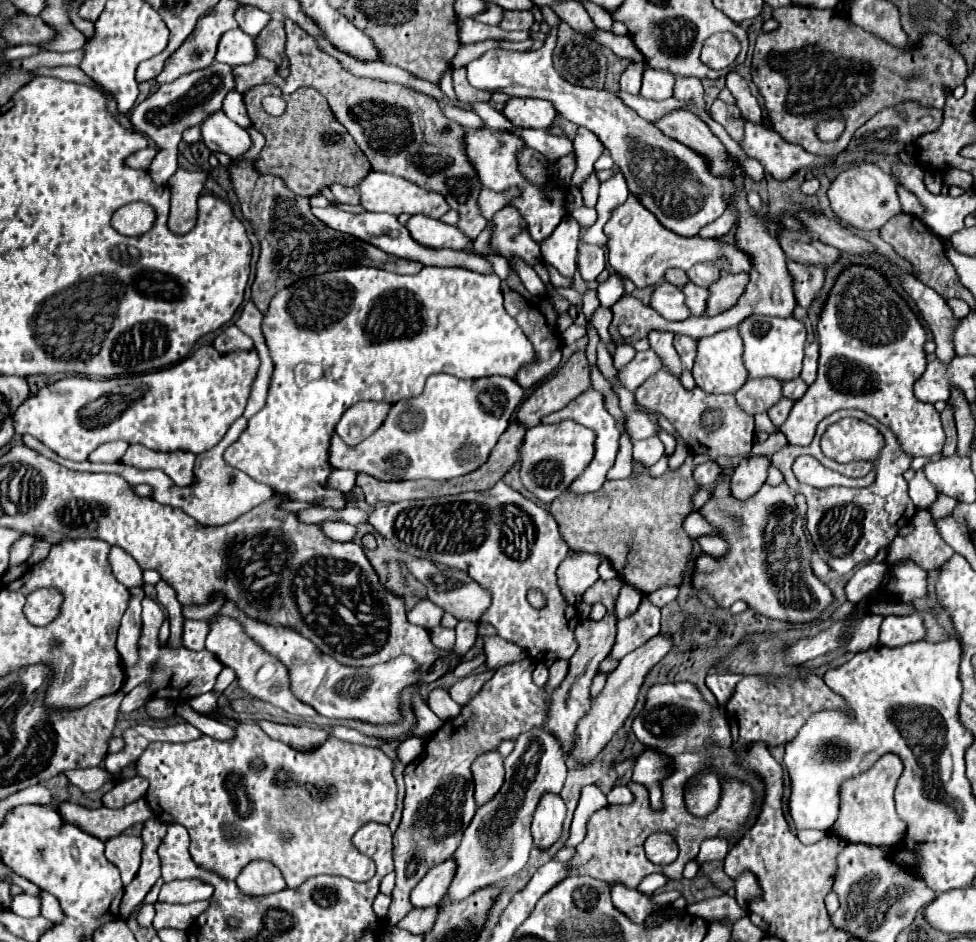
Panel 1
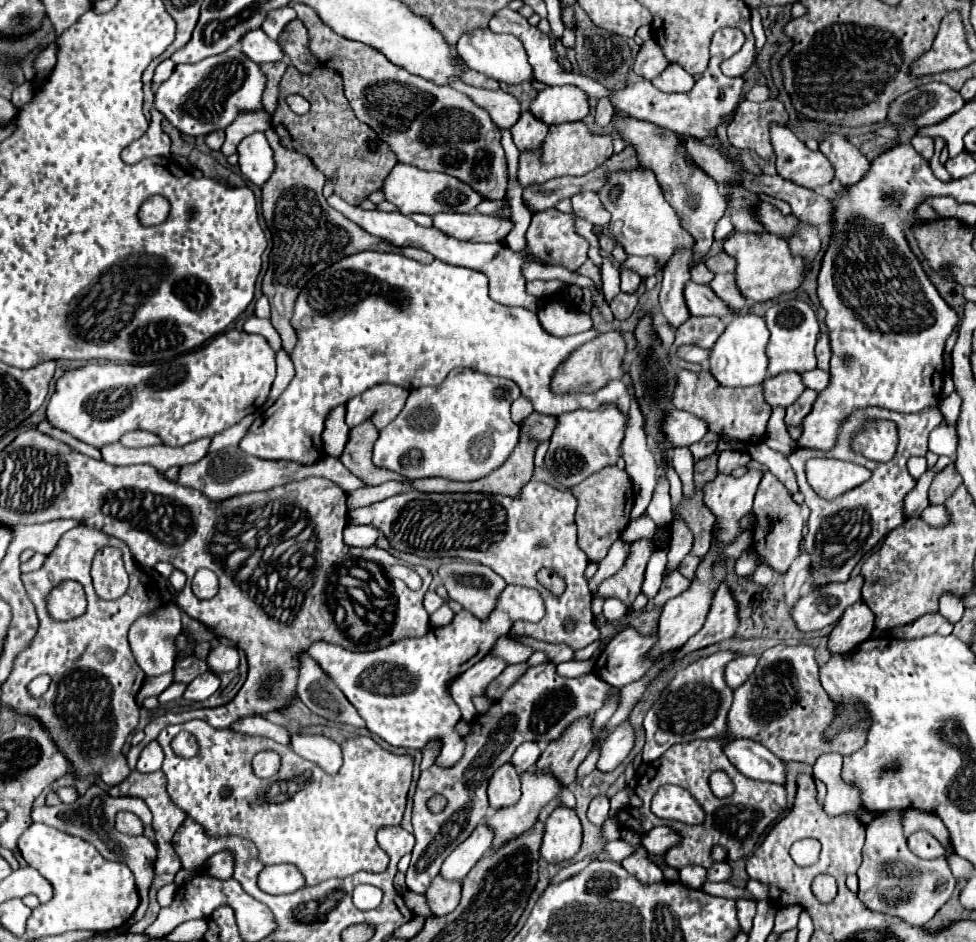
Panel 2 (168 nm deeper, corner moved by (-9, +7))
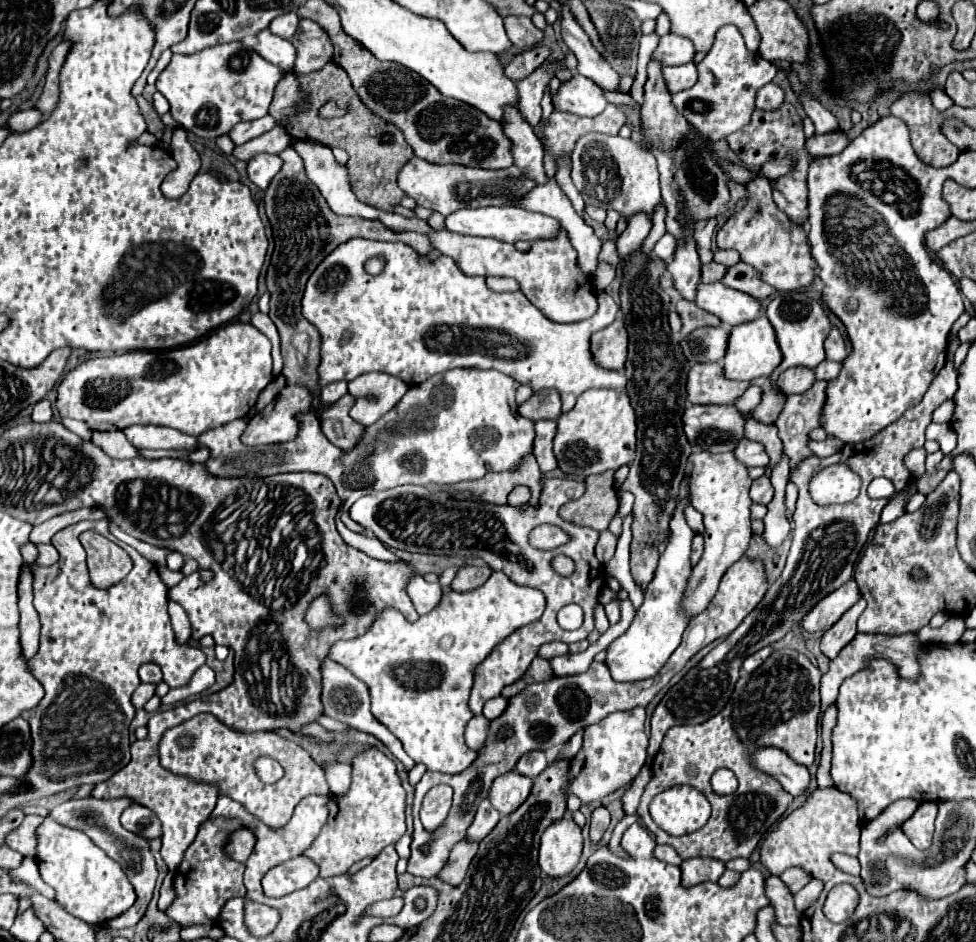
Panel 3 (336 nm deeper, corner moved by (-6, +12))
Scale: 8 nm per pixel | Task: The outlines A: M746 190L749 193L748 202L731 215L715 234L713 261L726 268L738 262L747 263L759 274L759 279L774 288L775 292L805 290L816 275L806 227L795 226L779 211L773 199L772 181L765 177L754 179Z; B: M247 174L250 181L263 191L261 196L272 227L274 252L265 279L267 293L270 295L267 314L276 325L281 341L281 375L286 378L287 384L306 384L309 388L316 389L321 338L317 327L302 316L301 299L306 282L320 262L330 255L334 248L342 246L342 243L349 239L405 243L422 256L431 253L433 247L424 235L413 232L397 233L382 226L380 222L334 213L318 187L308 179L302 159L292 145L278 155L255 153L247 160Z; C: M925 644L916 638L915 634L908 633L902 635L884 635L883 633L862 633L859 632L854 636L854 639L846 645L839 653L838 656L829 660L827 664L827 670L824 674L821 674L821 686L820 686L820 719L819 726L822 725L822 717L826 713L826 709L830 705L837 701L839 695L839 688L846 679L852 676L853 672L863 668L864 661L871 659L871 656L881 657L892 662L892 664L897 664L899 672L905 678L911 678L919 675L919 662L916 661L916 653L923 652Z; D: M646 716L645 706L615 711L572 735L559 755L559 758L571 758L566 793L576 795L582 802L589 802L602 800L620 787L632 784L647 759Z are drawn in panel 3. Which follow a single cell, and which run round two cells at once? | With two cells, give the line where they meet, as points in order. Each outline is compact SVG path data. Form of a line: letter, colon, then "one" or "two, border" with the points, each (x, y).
A: two, border (716, 248), (733, 248), (739, 254), (741, 261)
B: two, border (278, 155), (282, 164), (263, 192)
C: one
D: two, border (585, 729), (582, 744), (572, 758)

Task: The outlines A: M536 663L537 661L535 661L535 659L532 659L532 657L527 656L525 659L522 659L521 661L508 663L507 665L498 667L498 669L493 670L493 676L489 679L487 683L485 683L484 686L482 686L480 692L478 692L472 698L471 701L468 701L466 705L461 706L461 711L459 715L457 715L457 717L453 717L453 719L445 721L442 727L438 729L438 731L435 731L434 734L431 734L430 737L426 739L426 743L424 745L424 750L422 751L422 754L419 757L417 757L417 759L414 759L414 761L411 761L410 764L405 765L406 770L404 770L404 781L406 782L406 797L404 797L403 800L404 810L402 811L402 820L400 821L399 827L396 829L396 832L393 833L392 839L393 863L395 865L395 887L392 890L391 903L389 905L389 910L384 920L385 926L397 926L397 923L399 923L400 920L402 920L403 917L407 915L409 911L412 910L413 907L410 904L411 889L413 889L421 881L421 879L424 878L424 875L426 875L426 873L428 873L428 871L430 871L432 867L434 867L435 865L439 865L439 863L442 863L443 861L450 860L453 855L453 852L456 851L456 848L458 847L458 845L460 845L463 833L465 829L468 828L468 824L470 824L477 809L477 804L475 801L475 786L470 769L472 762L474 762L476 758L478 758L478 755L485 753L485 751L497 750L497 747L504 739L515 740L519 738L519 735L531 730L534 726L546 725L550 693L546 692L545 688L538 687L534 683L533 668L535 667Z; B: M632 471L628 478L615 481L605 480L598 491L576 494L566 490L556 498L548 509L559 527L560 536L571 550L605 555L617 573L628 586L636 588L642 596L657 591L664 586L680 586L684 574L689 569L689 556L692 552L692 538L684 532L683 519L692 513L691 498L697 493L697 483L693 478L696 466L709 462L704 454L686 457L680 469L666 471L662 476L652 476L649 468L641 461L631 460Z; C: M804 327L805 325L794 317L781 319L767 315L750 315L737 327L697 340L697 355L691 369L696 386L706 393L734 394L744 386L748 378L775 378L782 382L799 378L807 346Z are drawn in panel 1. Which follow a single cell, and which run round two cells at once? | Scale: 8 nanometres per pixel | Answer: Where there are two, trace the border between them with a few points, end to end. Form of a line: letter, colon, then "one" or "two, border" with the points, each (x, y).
A: one
B: one
C: two, border (737, 327), (742, 341), (742, 363), (749, 377)

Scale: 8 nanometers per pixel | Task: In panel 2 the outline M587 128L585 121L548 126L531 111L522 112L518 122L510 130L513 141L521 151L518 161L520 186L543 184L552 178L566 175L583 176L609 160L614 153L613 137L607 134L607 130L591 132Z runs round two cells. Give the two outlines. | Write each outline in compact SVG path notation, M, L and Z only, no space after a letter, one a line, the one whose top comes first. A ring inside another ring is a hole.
M531 111L522 112L518 122L510 130L513 141L520 151L540 149L548 133L548 125L537 119Z
M585 121L564 122L548 126L548 133L540 149L521 151L518 161L520 186L543 184L552 178L566 175L583 176L609 160L614 153L613 137L607 134L607 130L591 132L587 128Z

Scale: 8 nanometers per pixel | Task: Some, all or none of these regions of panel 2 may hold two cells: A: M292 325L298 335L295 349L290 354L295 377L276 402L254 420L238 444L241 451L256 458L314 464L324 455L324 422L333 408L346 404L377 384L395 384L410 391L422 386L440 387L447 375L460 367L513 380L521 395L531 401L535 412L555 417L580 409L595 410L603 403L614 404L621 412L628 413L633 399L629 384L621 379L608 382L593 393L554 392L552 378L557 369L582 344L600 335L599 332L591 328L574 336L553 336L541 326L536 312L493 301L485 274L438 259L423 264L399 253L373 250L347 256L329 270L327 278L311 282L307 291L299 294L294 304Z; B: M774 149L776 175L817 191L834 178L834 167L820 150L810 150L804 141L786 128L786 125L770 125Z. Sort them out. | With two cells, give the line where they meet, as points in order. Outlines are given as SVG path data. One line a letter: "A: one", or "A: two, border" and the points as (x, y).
A: one
B: one

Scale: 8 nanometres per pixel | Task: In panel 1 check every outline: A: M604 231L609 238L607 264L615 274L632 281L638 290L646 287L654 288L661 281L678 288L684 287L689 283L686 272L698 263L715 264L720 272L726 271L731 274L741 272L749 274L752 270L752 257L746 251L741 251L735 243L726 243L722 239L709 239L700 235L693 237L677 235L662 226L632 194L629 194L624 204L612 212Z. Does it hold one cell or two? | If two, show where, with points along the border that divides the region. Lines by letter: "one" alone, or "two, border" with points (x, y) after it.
A: two, border (685, 272), (680, 268), (669, 267), (663, 273), (662, 280)

